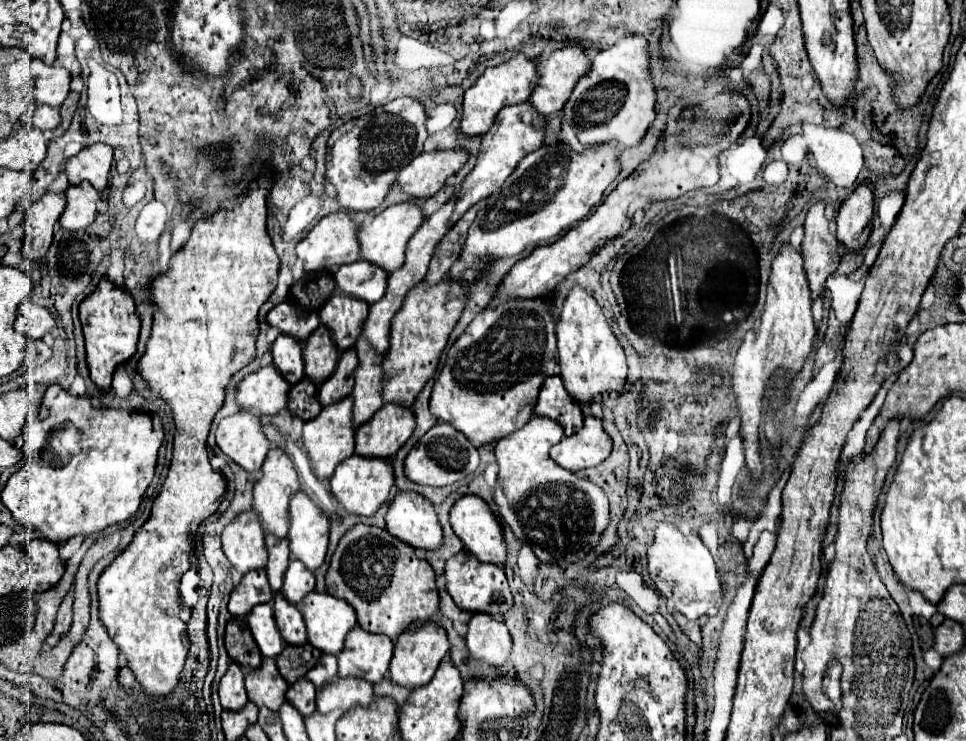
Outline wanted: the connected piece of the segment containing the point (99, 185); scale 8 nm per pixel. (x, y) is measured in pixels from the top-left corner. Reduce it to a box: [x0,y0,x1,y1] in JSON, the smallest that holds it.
[65,143,113,191]

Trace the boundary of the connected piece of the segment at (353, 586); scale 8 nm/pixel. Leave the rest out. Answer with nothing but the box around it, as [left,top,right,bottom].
[327,523,439,639]

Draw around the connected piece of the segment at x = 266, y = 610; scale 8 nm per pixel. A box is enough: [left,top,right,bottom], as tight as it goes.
[247,603,285,657]

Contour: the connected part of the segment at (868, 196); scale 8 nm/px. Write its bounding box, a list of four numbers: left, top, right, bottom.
[837,185,873,253]

